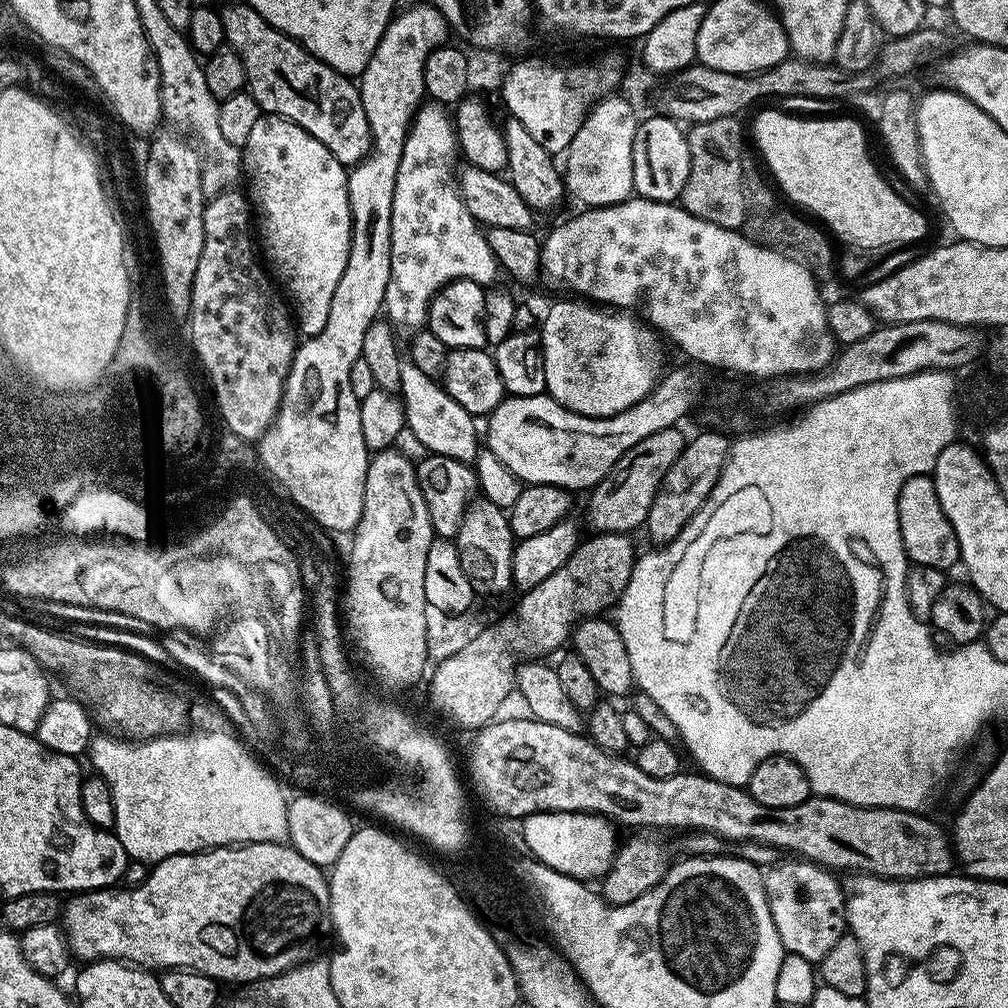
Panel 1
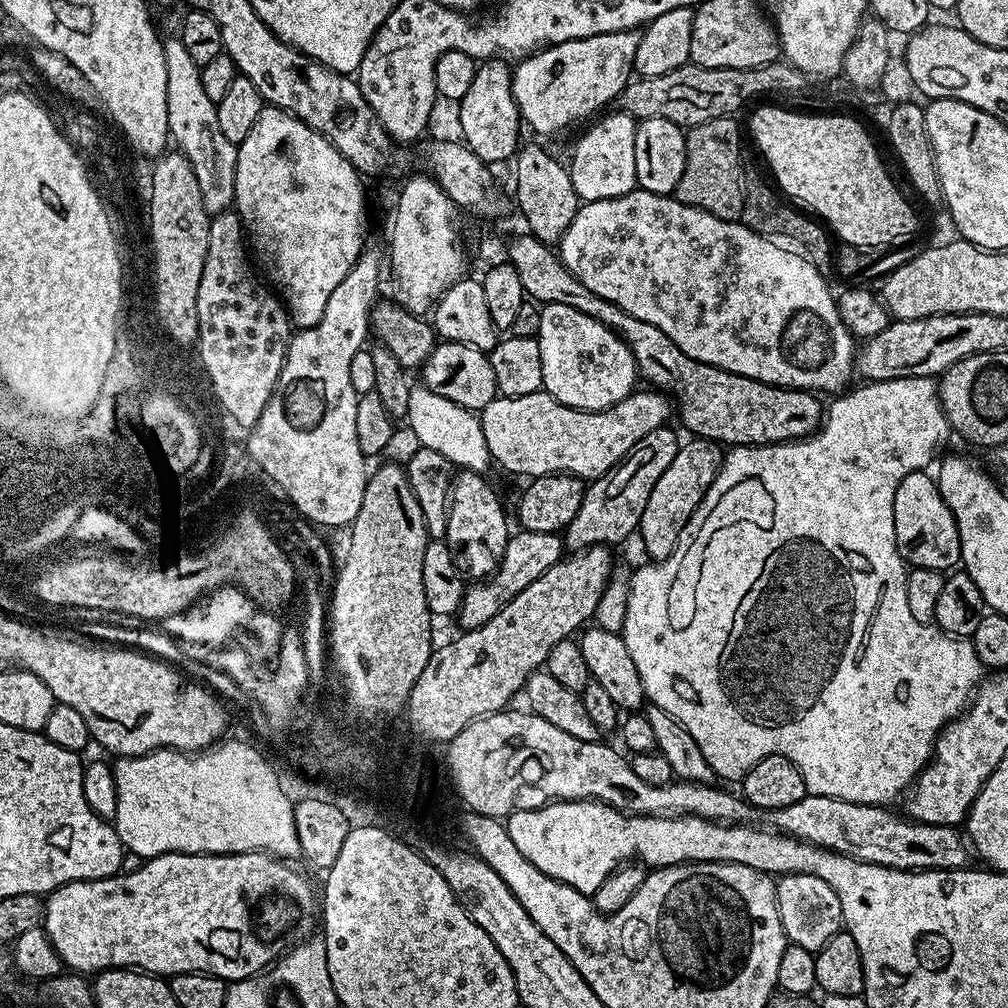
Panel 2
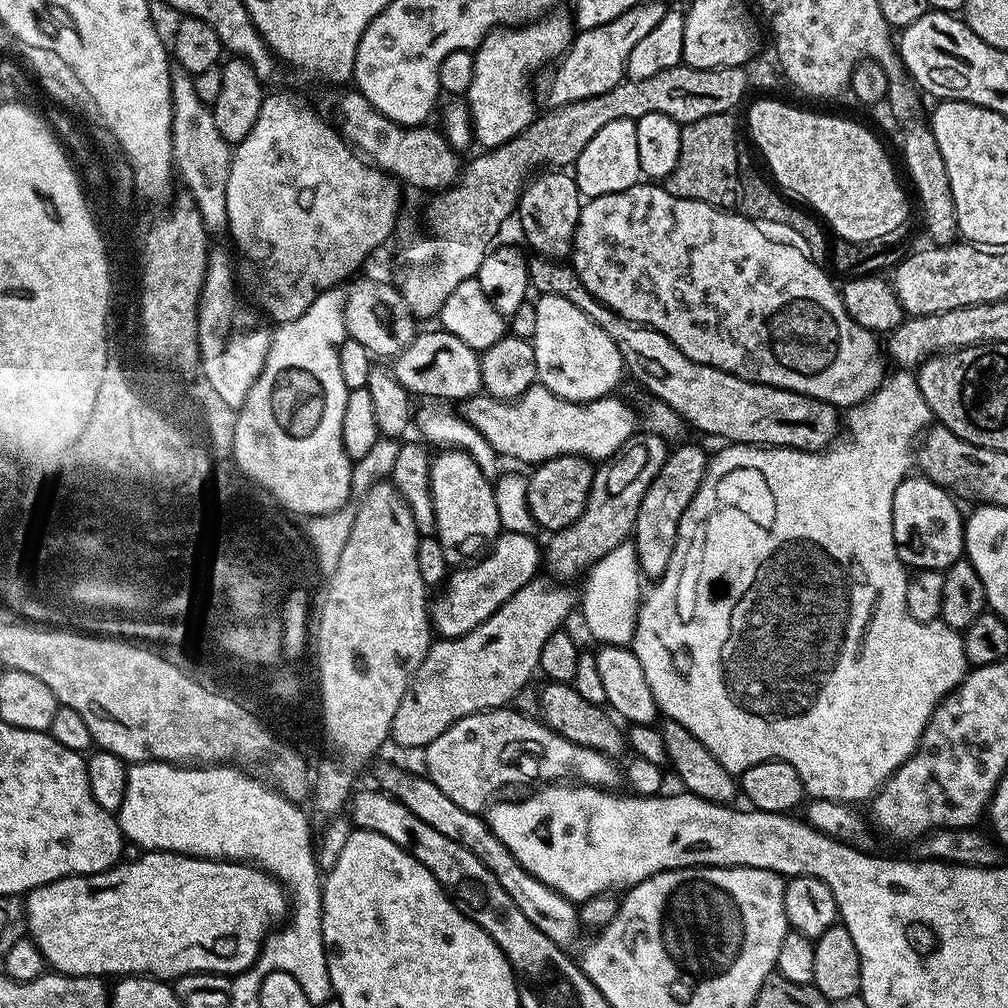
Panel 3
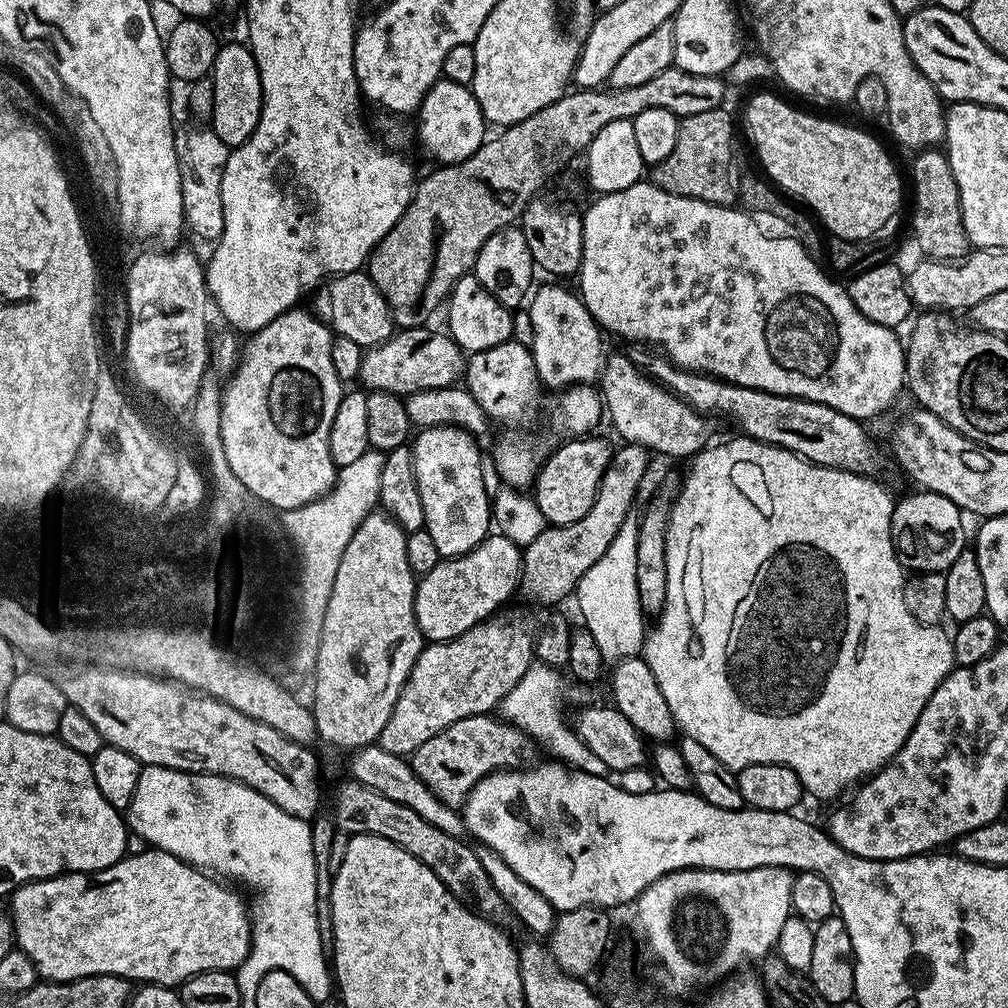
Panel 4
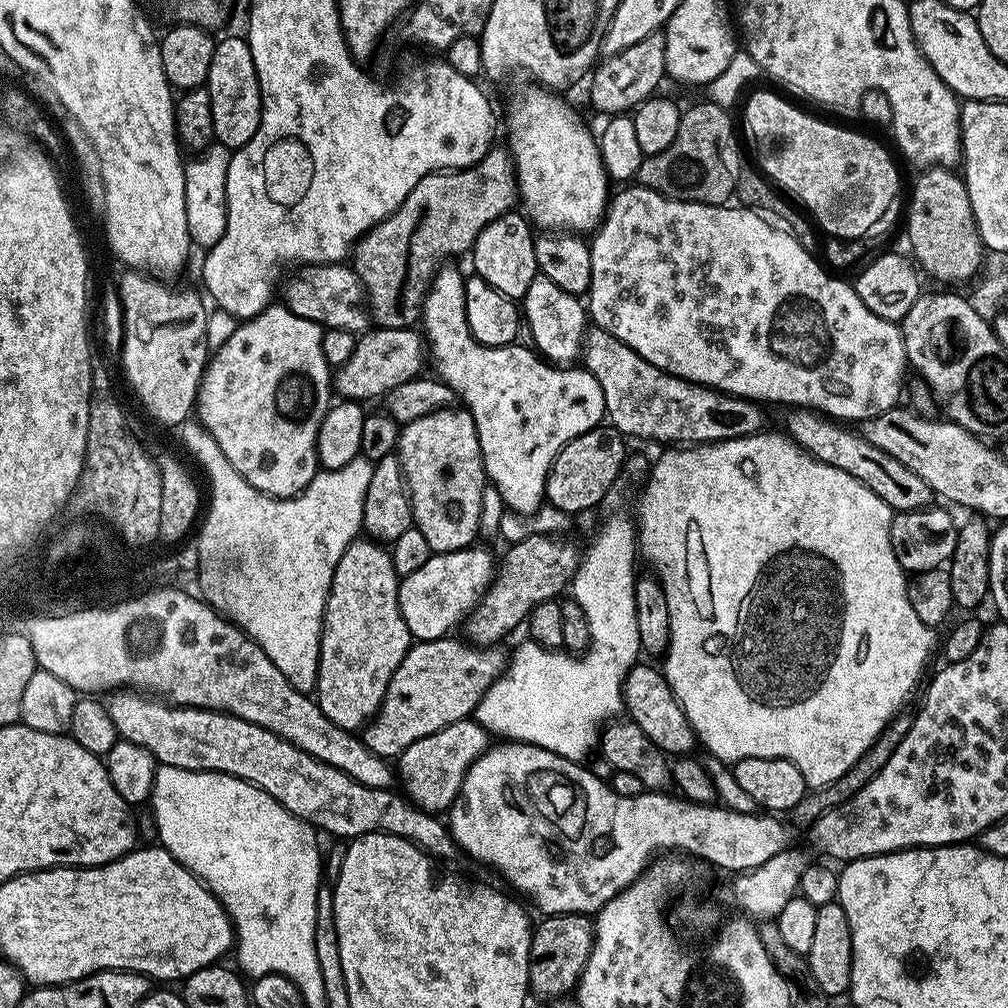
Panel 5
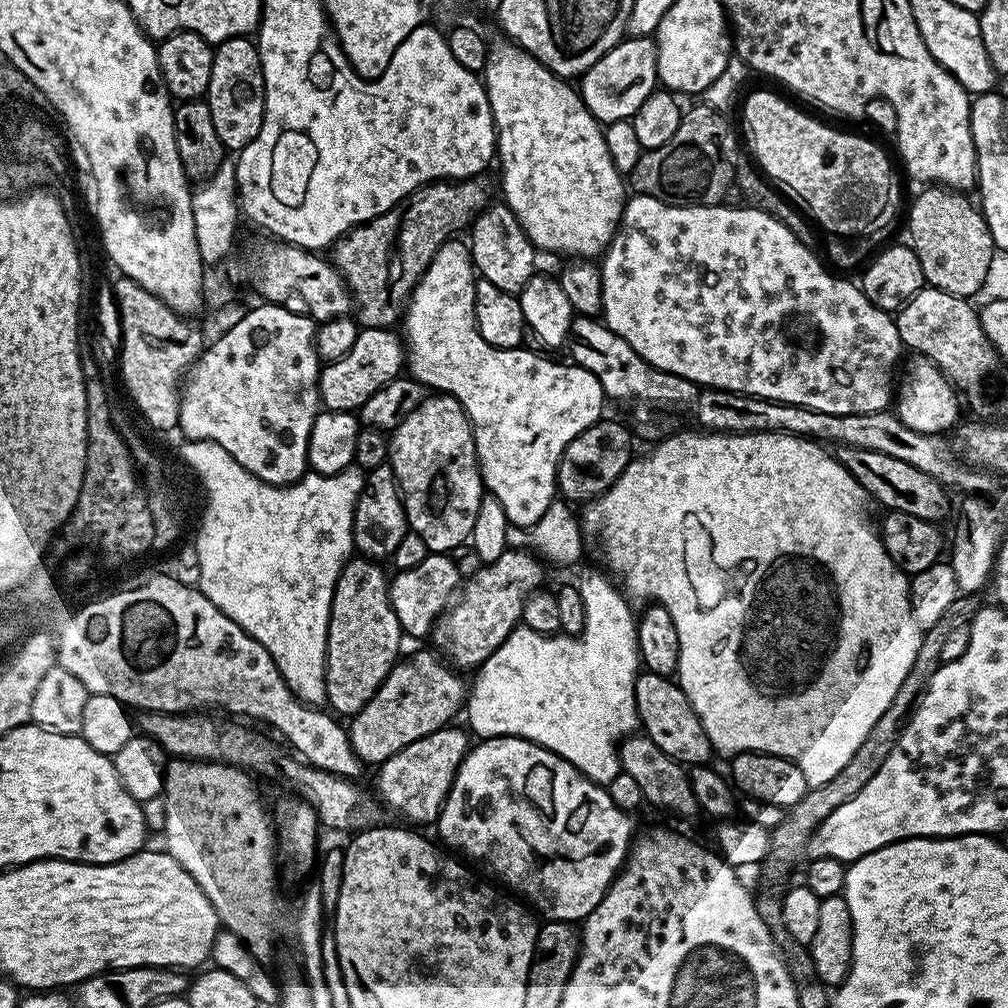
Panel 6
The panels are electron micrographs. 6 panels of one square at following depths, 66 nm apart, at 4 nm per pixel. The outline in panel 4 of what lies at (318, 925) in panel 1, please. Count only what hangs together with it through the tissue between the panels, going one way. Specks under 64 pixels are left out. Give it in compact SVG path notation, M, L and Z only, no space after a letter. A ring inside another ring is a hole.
M149 847L147 851L136 853L133 851L114 866L104 868L100 872L65 872L63 876L51 876L45 880L29 880L27 884L19 885L16 891L11 893L10 911L12 925L16 931L14 944L19 951L25 952L32 959L37 977L61 984L67 980L77 980L87 976L122 976L129 982L179 986L190 977L203 972L232 972L240 967L252 945L252 921L246 900L235 892L237 891L235 887L213 878L207 871L192 867L185 860L179 860L174 854L161 852L154 847Z

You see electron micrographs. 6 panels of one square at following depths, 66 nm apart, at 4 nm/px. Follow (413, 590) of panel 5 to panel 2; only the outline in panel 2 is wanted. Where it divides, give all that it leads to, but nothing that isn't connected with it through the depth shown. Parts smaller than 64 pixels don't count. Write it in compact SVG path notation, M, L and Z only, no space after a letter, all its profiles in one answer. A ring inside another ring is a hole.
M525 530L518 532L517 536L516 533L509 535L502 562L493 576L469 583L465 587L458 613L461 629L477 628L490 622L490 618L494 618L494 614L498 614L498 610L502 610L502 606L510 602L510 598L522 594L522 590L530 586L530 582L542 578L542 574L546 574L546 570L550 570L550 566L557 564L565 555L566 545L557 533L532 533Z

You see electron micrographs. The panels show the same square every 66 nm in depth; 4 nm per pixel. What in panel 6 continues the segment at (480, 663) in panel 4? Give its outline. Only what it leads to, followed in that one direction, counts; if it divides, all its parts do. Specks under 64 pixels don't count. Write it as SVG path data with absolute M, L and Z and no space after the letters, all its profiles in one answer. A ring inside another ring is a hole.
M427 651L397 659L392 665L390 674L382 682L382 686L378 686L374 698L370 698L370 702L366 702L366 706L362 706L362 710L351 717L347 725L350 746L365 766L385 764L391 756L398 754L398 750L402 750L402 746L410 746L410 742L418 742L418 738L426 738L426 734L434 734L434 730L445 727L451 721L448 719L459 708L461 711L465 707L466 680L464 684L463 678L460 677L463 675L455 667L445 663L435 651Z

